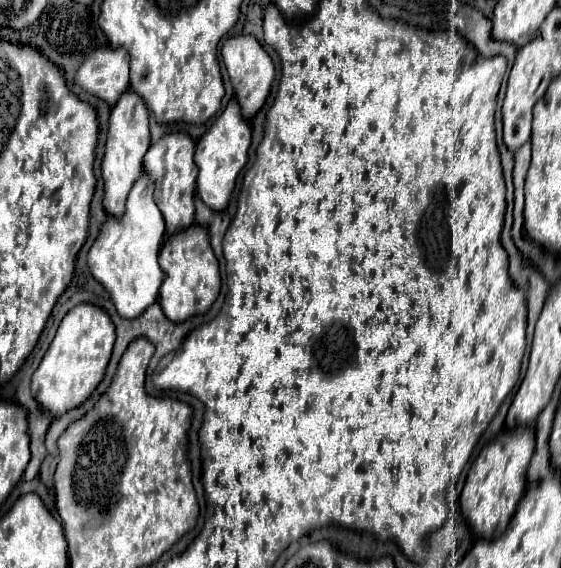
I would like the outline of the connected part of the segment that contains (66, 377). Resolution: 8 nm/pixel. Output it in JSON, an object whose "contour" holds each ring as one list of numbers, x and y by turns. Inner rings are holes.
{"contour":[[80,303,70,309,64,315,40,367,32,375,32,395,36,401,52,415,62,415,64,411,80,405,102,381,112,355,112,345,114,323,104,309,90,303]]}

